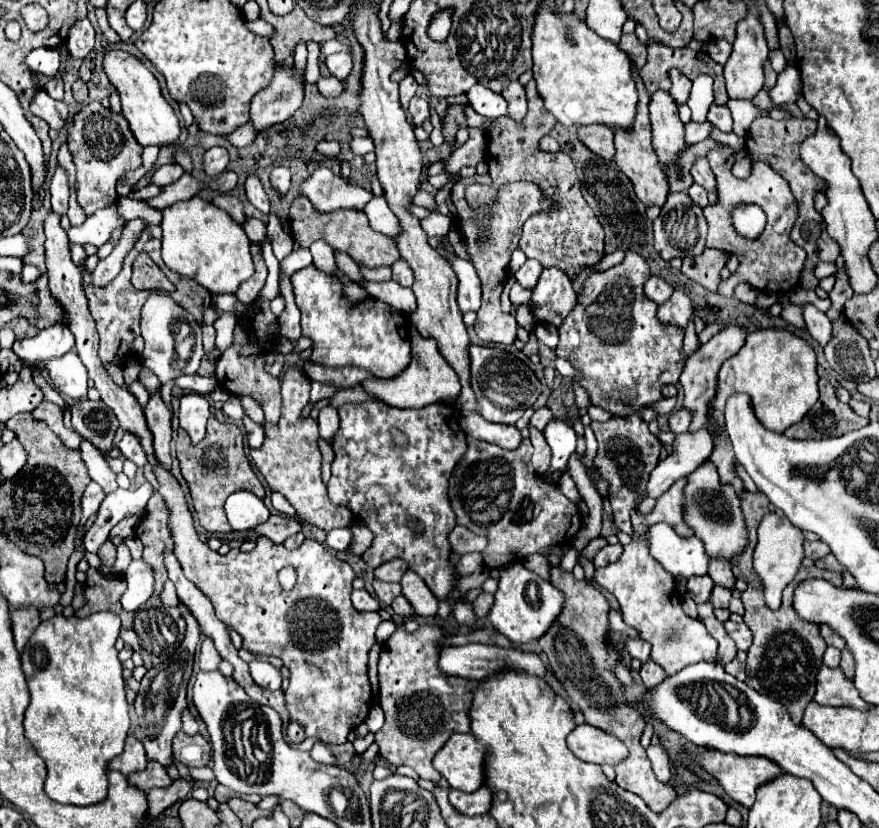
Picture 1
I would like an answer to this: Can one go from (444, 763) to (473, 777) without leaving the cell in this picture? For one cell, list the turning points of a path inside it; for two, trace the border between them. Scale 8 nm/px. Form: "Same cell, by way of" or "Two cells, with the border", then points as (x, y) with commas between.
Same cell, by way of (471, 772)

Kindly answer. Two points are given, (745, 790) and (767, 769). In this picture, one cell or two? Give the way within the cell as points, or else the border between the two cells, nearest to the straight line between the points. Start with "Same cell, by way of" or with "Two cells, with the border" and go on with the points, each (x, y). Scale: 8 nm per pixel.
Same cell, by way of (757, 781)

